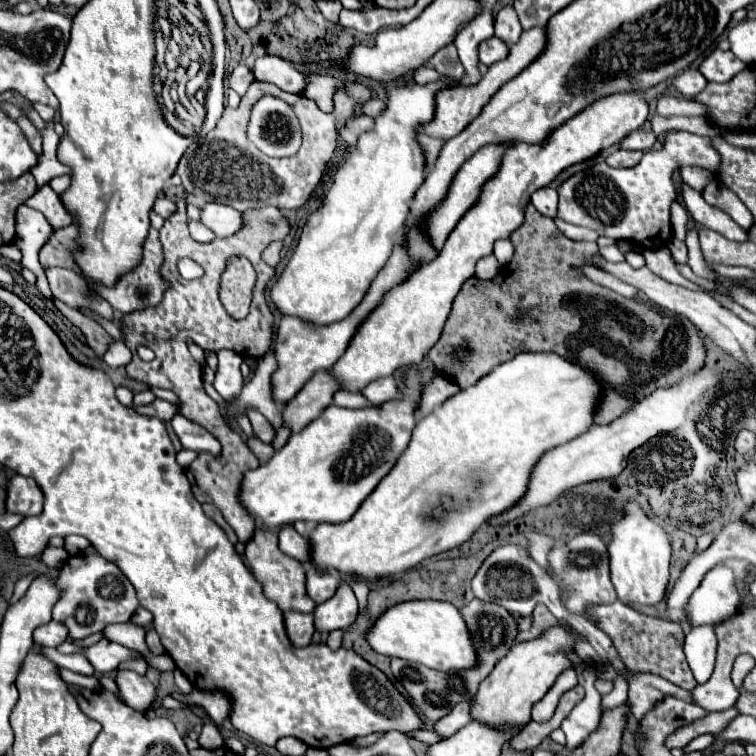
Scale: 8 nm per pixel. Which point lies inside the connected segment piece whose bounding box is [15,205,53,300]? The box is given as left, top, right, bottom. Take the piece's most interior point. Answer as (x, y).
(33, 230)

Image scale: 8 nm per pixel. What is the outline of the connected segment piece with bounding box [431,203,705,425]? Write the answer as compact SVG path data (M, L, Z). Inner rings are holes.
M529 203L527 209L525 209L525 221L523 221L523 225L517 227L517 229L511 233L511 241L513 241L513 245L515 245L513 261L511 261L507 267L503 267L503 269L499 271L499 275L493 279L493 283L483 285L483 283L479 283L475 277L471 277L471 279L467 279L467 281L463 283L461 291L457 293L457 297L455 297L455 301L453 301L451 315L449 315L445 327L443 327L443 335L441 335L439 341L431 347L431 361L433 361L433 365L435 365L437 369L443 369L443 373L445 373L449 379L453 379L461 389L467 389L467 387L473 385L479 377L483 377L483 375L487 375L489 371L493 371L493 367L497 367L497 365L505 363L507 359L511 359L511 353L521 353L521 351L555 351L555 353L559 353L559 355L563 355L563 357L567 357L567 359L571 359L571 361L583 363L583 365L587 365L587 367L591 367L591 369L597 371L597 375L599 375L599 379L601 379L601 383L603 383L603 389L605 389L603 401L601 401L601 405L599 405L599 409L597 409L597 415L595 415L595 423L599 425L599 423L611 423L613 419L621 417L635 401L639 401L639 399L643 399L645 395L653 393L657 387L671 387L671 385L675 385L679 379L683 379L689 371L697 371L697 369L703 367L703 363L705 363L705 345L703 345L703 339L701 339L697 327L695 327L685 315L679 315L679 319L677 319L677 317L661 315L661 313L653 311L651 307L635 307L635 303L623 303L623 297L621 297L621 295L617 295L617 293L613 293L613 291L609 291L609 289L605 289L605 287L601 287L601 285L591 283L591 281L589 281L587 277L583 277L583 273L579 271L579 267L583 265L583 241L571 241L571 239L567 239L567 237L557 229L557 225L553 223L553 219L551 219L551 217L543 217L539 211L535 211L535 207L533 207L531 203ZM517 309L521 309L521 311L525 313L523 319L517 319L517 317L515 317L515 315L517 315L517 313L515 313ZM457 345L463 345L463 347L467 349L467 363L457 363L457 361L453 359L453 347L457 347Z

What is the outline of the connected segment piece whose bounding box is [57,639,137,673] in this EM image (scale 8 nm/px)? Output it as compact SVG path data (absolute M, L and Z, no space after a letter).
M101 639L99 643L95 643L91 647L81 647L81 645L75 645L71 641L65 641L65 643L61 643L57 647L57 651L61 651L61 653L83 653L87 657L87 661L99 673L109 673L109 671L117 669L117 665L121 661L127 661L131 657L137 657L135 651L129 651L127 647L117 645L117 643L111 643L107 639Z

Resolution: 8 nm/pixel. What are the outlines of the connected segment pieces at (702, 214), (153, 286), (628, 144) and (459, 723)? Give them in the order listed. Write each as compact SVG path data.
M683 185L683 201L685 201L687 211L691 213L691 217L697 223L701 223L703 227L721 233L729 241L737 241L737 243L749 241L749 231L741 229L725 211L709 205L703 199L703 195L699 191L695 191L695 189L691 189L689 185Z
M149 229L149 235L147 235L145 245L143 245L141 265L135 267L131 273L123 275L117 281L115 287L111 287L111 289L99 287L101 297L107 299L111 303L111 307L119 313L131 313L131 311L143 311L147 307L157 307L163 301L163 295L169 287L167 279L163 279L163 275L159 275L161 265L163 265L163 249L161 249L161 243L159 243L159 233L157 233L157 229Z
M637 129L637 131L629 133L629 135L619 143L619 147L621 147L621 149L639 149L639 151L647 151L647 149L653 147L655 139L657 139L655 133L647 133L647 131L643 131L643 129Z
M463 701L449 715L445 715L443 719L439 719L435 723L435 731L447 739L447 737L457 733L459 729L463 729L471 721L473 721L473 717L471 717L471 701Z

